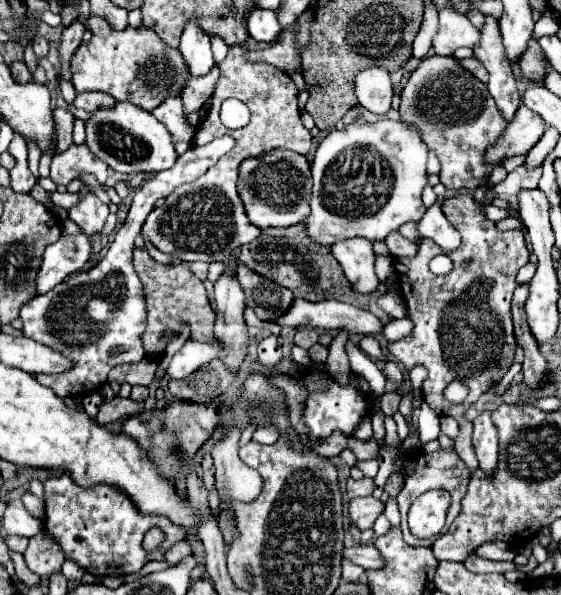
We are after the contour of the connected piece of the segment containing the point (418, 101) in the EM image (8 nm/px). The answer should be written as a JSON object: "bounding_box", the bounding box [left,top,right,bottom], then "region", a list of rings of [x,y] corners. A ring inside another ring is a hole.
{"bounding_box":[401,57,507,191],"region":[[[425,57],[413,71],[401,93],[401,119],[415,123],[423,131],[423,139],[441,163],[441,183],[447,189],[475,191],[479,183],[495,167],[503,163],[487,163],[487,149],[501,137],[507,127],[503,115],[495,107],[489,89],[475,81],[453,57]]]}

